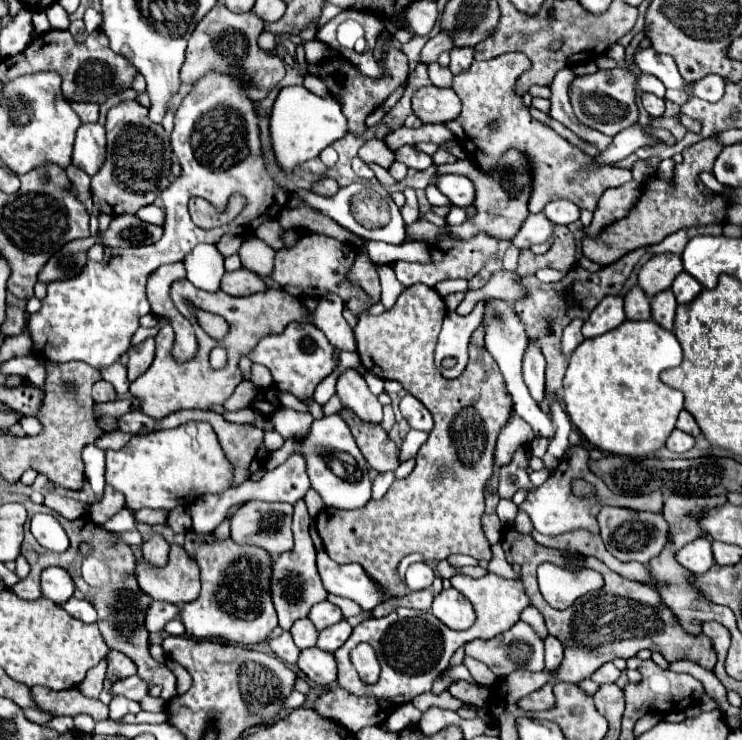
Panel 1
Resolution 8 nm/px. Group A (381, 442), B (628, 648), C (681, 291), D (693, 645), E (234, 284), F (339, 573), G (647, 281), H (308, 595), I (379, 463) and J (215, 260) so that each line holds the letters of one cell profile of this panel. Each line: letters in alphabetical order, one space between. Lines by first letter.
A I
B D
C
E
F
G
H
J

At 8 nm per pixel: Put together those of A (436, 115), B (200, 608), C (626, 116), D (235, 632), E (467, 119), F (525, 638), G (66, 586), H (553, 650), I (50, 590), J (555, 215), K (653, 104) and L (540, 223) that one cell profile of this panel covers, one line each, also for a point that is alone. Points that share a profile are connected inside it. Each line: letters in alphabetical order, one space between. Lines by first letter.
A
B D
C
E
F
G I
H
J
K
L

